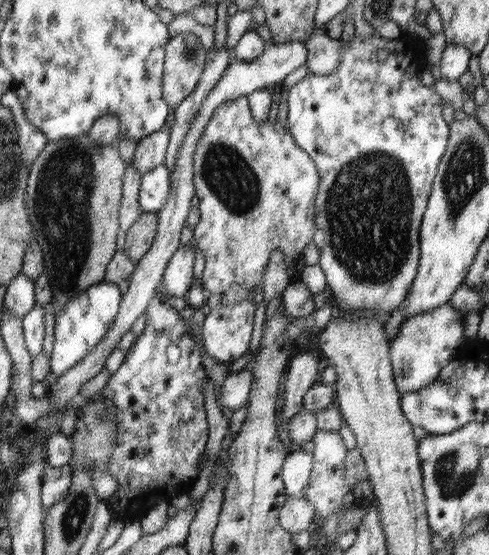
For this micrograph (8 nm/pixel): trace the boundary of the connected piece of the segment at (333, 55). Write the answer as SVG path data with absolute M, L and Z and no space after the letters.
M318 26L303 42L307 46L308 72L325 76L337 71L341 61L341 39L332 39L324 26Z

